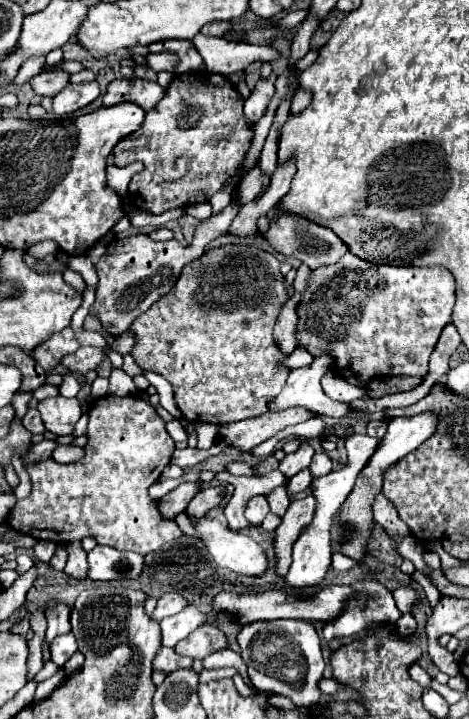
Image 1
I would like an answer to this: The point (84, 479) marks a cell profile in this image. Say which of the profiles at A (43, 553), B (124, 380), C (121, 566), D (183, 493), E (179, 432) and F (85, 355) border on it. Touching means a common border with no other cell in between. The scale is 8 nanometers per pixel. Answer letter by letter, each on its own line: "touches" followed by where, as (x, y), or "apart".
A: touches (48, 540)
B: touches (123, 396)
C: touches (122, 550)
D: touches (162, 516)
E: touches (168, 433)
F: apart

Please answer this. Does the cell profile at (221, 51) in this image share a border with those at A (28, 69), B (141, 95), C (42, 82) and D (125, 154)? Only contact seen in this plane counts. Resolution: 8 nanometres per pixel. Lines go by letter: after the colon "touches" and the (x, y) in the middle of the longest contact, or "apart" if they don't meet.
A: apart
B: apart
C: apart
D: touches (216, 73)

